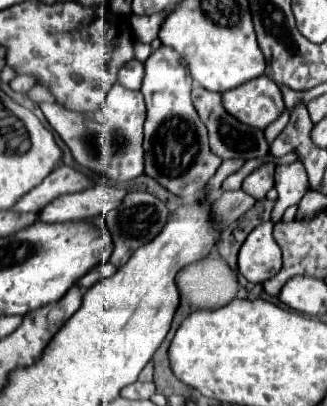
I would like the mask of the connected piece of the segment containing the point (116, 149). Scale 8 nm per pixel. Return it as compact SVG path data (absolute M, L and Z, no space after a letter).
M115 84L109 90L107 100L95 112L89 114L77 114L73 110L67 110L59 102L41 102L39 108L43 110L51 128L69 146L73 158L81 166L105 174L107 178L117 182L133 180L143 174L145 160L141 144L143 144L145 102L139 90L127 90L121 84Z

